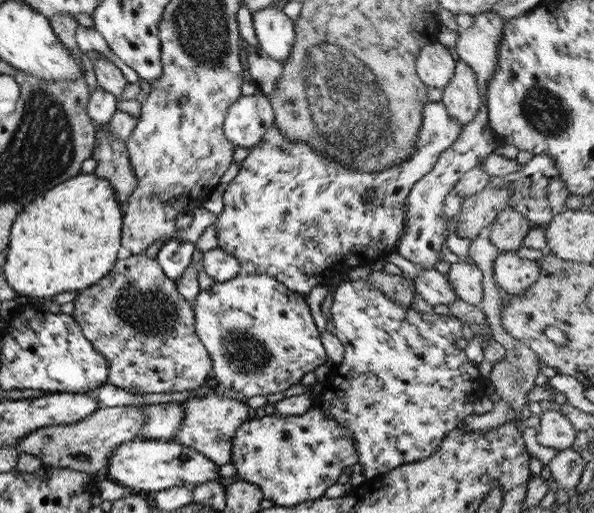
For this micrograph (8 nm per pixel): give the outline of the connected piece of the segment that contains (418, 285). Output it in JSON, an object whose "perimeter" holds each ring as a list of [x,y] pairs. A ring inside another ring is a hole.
{"perimeter":[[[418,269],[418,276],[411,279],[412,289],[428,303],[442,305],[452,303],[457,299],[453,287],[447,282],[447,277],[434,269]]]}

